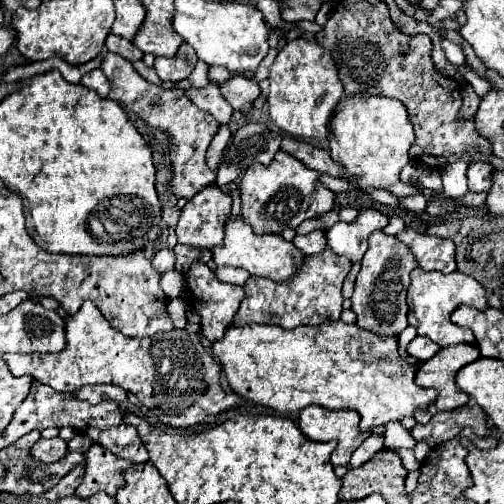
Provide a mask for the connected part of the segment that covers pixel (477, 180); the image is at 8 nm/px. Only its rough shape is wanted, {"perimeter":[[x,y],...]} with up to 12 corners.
{"perimeter":[[476,161],[468,167],[468,189],[492,189],[494,165]]}

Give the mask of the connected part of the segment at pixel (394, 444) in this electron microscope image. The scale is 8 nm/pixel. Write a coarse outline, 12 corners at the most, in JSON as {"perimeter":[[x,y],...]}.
{"perimeter":[[400,421],[384,425],[388,449],[414,449],[416,441]]}

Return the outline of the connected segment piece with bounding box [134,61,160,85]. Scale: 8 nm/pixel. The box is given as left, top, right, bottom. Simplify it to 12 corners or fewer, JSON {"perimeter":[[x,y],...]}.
{"perimeter":[[144,61],[134,63],[134,69],[150,83],[160,83],[156,71]]}

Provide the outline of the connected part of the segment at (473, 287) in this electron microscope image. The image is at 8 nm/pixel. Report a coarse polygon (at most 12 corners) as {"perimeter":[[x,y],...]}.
{"perimeter":[[460,271],[410,273],[408,323],[442,347],[476,343],[454,327],[460,305],[488,309],[484,285]]}

